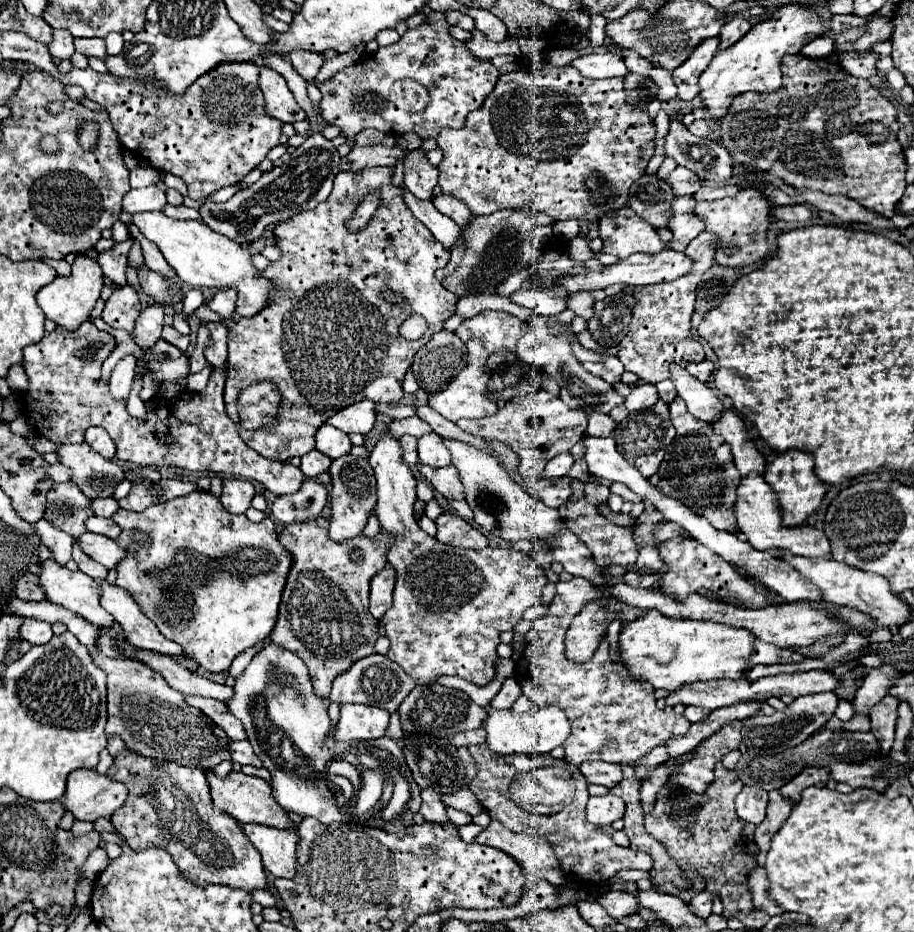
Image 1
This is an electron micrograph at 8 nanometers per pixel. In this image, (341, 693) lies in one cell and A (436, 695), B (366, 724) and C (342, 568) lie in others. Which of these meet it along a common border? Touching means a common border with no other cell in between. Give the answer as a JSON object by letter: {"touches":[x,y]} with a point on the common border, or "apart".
{"A":{"touches":[406,696]},"B":{"touches":[367,705]},"C":{"touches":[345,670]}}

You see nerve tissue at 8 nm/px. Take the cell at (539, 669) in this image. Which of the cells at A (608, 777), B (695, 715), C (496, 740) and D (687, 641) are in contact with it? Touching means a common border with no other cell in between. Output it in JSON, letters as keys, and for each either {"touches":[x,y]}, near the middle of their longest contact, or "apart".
{"A":{"touches":[600,760]},"B":{"touches":[686,718]},"C":{"touches":[565,714]},"D":{"touches":[636,679]}}

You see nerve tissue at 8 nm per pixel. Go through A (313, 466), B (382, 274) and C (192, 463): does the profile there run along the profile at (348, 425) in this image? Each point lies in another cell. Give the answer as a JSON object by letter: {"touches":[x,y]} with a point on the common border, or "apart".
{"A":"apart","B":{"touches":[352,404]},"C":"apart"}

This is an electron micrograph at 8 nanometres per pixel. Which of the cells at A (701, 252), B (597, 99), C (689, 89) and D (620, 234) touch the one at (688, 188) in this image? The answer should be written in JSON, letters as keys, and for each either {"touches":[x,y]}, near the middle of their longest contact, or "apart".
{"A":"apart","B":"apart","C":"apart","D":"apart"}

